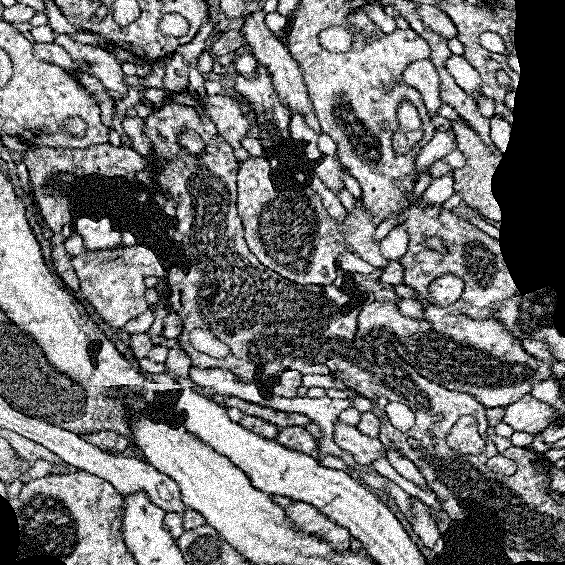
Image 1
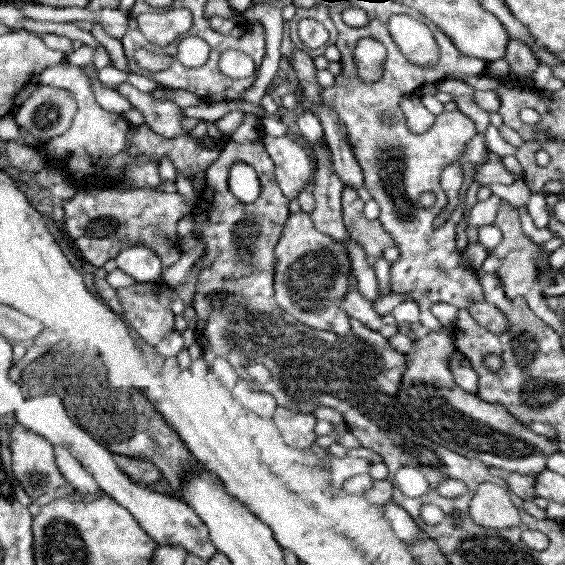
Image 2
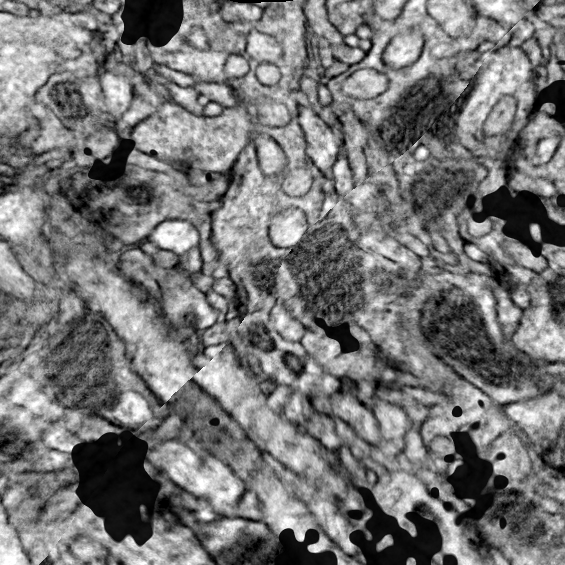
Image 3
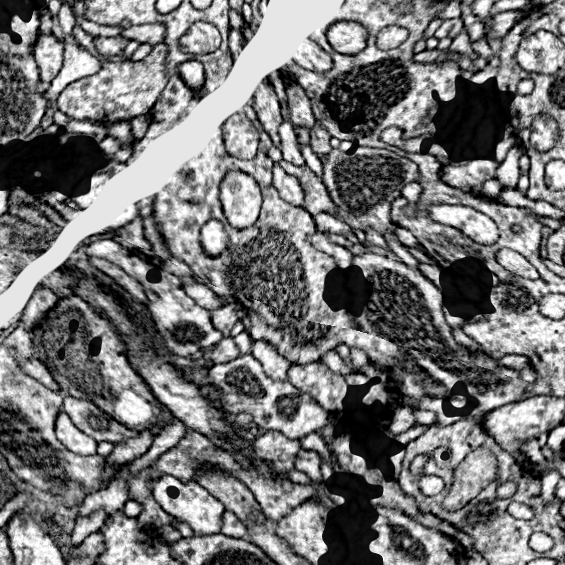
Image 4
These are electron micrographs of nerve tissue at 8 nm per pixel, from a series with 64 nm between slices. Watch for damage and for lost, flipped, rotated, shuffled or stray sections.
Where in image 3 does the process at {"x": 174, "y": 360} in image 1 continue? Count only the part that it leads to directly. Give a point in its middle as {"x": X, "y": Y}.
{"x": 269, "y": 300}

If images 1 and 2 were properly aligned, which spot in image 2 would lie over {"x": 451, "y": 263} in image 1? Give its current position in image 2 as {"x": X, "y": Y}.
{"x": 498, "y": 337}

